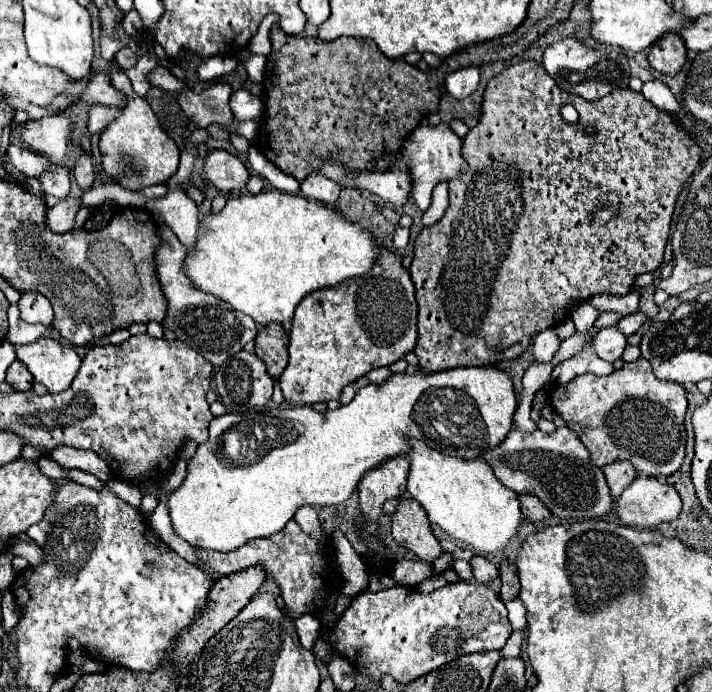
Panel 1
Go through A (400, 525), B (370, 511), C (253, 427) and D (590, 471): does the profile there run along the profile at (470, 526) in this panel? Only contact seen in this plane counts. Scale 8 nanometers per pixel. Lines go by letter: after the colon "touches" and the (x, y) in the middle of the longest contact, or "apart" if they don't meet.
A: touches (422, 507)
B: touches (408, 474)
C: touches (439, 450)
D: touches (497, 478)

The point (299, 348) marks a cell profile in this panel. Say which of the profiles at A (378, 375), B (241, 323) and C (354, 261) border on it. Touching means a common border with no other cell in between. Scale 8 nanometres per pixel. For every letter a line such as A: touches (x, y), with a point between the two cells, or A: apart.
A: touches (375, 368)
B: apart
C: touches (336, 286)

